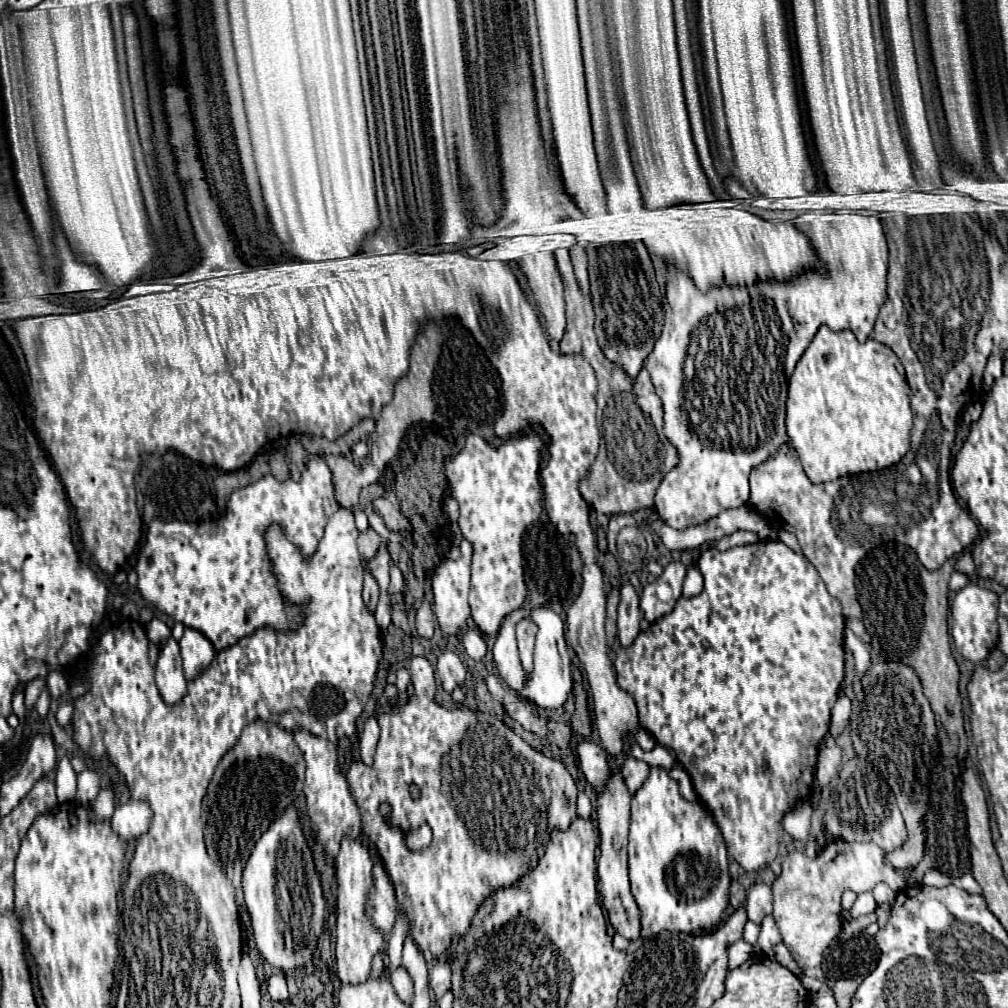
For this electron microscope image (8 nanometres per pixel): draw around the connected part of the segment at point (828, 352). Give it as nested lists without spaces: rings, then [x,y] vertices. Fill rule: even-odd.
[[[823,325],[788,379],[787,434],[799,453],[807,477],[813,483],[825,483],[843,475],[879,471],[899,463],[911,449],[913,413],[909,401],[911,389],[905,379],[905,369],[887,345],[871,337],[859,343],[851,331],[835,333]]]

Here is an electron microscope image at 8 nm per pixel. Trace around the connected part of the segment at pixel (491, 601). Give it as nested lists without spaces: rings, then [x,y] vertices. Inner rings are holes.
[[[469,435],[465,447],[445,459],[445,477],[449,481],[449,491],[457,499],[461,515],[459,527],[463,537],[473,543],[473,561],[471,561],[471,617],[475,625],[485,635],[497,635],[501,621],[511,611],[519,609],[525,601],[527,589],[523,581],[523,557],[521,557],[521,535],[527,525],[539,519],[541,515],[541,501],[543,491],[539,483],[539,465],[541,465],[541,451],[545,443],[539,435],[523,435],[505,441],[501,447],[491,447],[483,437]]]

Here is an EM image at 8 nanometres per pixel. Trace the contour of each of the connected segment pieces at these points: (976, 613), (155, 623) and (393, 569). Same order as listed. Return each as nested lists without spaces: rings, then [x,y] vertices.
[[[969,583],[965,589],[961,589],[951,605],[951,615],[953,615],[953,627],[951,635],[955,641],[957,651],[973,661],[981,663],[987,659],[987,655],[995,649],[999,637],[999,625],[997,623],[999,607],[999,597],[993,591],[987,591],[975,583]]]
[[[153,619],[149,625],[147,625],[147,637],[155,643],[155,645],[161,645],[163,639],[167,639],[169,635],[169,627],[165,623],[161,623],[159,619]]]
[[[395,561],[389,563],[389,575],[391,575],[391,583],[389,583],[389,589],[387,589],[389,597],[401,595],[401,593],[405,591],[405,579],[403,579],[403,573],[401,573],[401,569],[397,567]]]

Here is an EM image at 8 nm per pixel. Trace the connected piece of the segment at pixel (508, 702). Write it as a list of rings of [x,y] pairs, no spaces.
[[[489,675],[487,677],[487,687],[489,691],[493,693],[493,697],[503,703],[505,711],[509,713],[509,717],[517,719],[525,729],[537,733],[537,735],[545,735],[547,729],[545,729],[545,719],[541,719],[537,713],[535,713],[535,707],[523,703],[513,691],[509,691],[507,687],[501,687],[501,679],[497,675]]]

